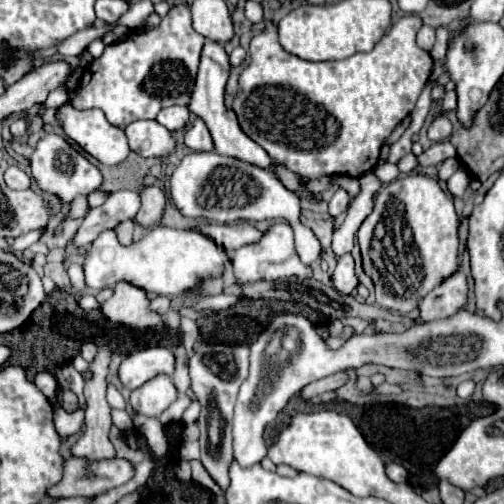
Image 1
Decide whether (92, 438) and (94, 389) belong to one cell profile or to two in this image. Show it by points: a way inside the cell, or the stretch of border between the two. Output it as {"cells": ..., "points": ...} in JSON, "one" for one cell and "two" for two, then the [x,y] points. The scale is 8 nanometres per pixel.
{"cells":"one","points":[[93,414]]}

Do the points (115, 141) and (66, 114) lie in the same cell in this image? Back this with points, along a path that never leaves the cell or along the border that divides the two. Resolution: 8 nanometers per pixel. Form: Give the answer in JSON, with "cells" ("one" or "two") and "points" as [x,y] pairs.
{"cells":"one","points":[[87,138]]}

